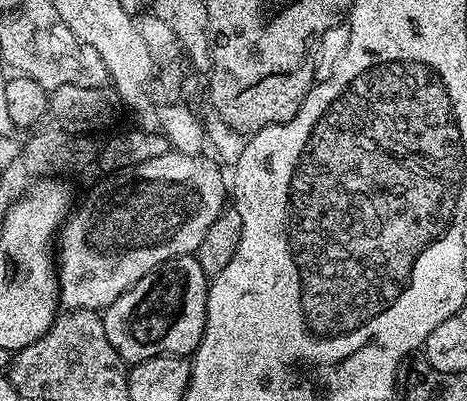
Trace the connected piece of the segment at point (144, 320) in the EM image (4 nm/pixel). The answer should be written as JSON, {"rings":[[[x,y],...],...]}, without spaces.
{"rings":[[[183,254],[180,258],[164,263],[156,270],[152,270],[138,284],[134,284],[114,304],[110,304],[103,311],[102,317],[106,328],[106,340],[114,344],[125,363],[135,364],[144,362],[147,358],[162,356],[163,354],[179,354],[191,356],[200,347],[206,324],[206,304],[208,303],[208,288],[210,278],[204,274],[202,265],[191,254]]]}

